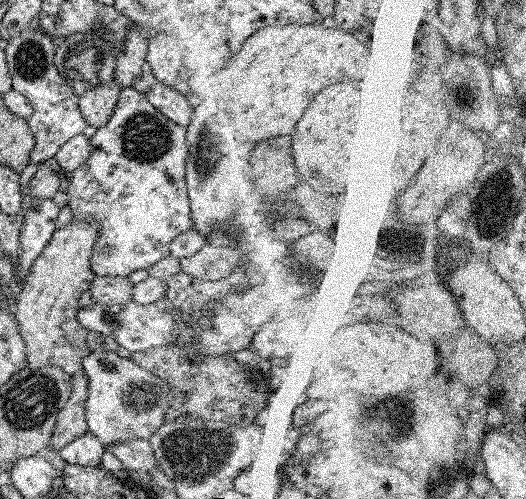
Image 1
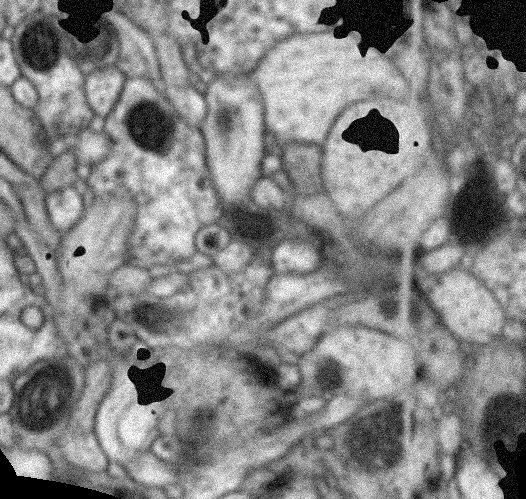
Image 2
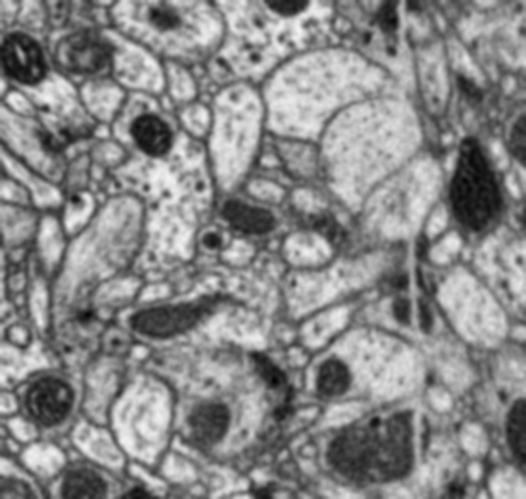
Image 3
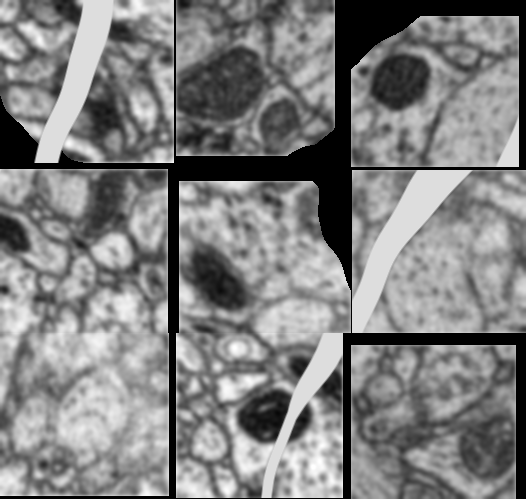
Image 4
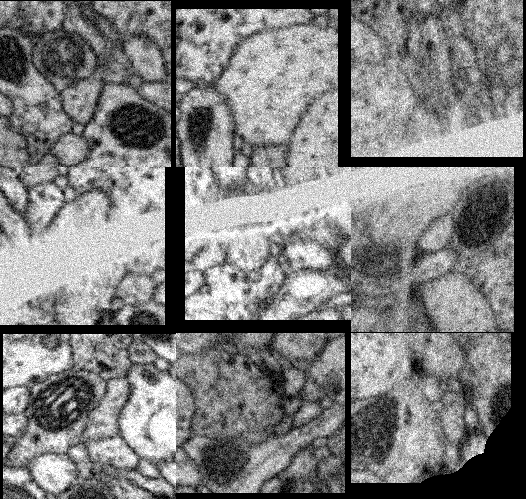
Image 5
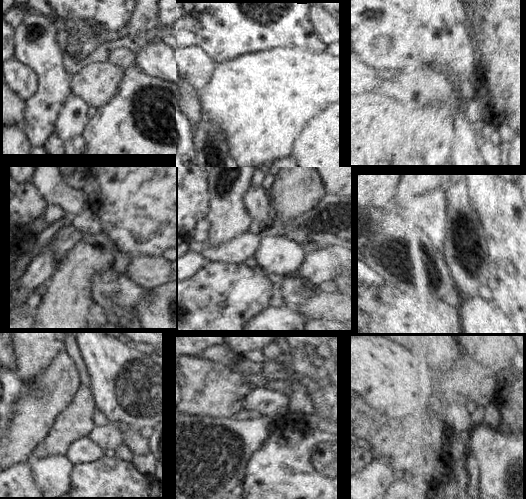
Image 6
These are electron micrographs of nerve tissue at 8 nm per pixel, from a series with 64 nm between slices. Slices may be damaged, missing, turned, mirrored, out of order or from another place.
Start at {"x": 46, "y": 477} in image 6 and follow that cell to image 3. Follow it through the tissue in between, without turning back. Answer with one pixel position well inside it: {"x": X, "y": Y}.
{"x": 45, "y": 459}

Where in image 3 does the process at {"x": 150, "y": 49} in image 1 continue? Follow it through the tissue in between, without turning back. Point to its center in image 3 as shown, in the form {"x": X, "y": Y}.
{"x": 182, "y": 87}

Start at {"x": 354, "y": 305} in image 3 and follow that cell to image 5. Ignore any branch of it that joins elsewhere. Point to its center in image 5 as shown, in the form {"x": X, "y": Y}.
{"x": 306, "y": 339}

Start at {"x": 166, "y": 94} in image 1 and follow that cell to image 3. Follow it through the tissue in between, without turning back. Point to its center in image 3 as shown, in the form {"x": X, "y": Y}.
{"x": 196, "y": 118}

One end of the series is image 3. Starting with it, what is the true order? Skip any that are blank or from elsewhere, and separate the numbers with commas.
3, 2, 5, 1, 4, 6

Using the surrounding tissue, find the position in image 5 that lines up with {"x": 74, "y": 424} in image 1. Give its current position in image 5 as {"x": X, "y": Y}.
{"x": 106, "y": 425}

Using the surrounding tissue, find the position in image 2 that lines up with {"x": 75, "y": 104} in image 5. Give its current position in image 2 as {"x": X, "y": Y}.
{"x": 97, "y": 95}

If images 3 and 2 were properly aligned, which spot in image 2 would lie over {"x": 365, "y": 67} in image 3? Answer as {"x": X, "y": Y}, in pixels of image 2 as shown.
{"x": 375, "y": 59}

